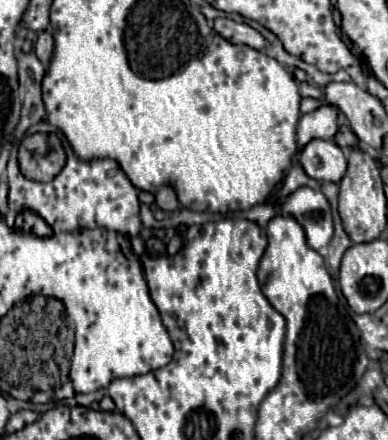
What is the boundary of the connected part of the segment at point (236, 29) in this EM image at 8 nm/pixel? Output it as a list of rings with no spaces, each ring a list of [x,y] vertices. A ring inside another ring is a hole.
[[[227,17],[215,19],[215,31],[235,45],[249,45],[251,49],[257,49],[257,51],[263,51],[267,47],[267,41],[263,39],[263,35],[259,31],[255,31],[253,27],[249,27],[245,23],[227,19]]]

